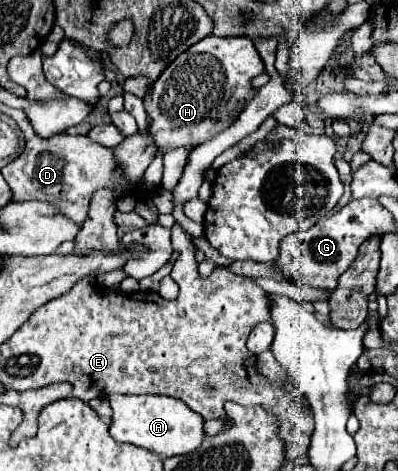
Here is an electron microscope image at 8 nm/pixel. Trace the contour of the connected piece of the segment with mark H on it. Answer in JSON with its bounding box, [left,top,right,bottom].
[144,36,264,152]

